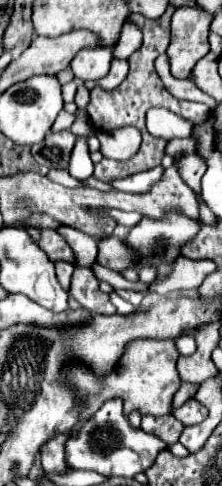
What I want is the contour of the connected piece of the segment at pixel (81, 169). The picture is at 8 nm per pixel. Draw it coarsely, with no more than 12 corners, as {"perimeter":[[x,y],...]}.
{"perimeter":[[85,138],[77,140],[67,170],[77,180],[93,176]]}

